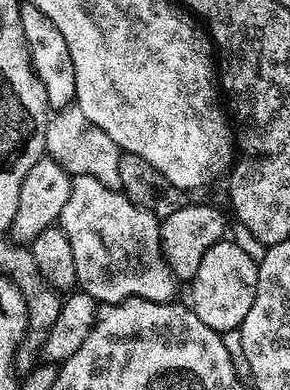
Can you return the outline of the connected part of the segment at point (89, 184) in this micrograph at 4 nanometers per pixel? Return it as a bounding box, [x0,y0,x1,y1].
[58,174,178,304]

